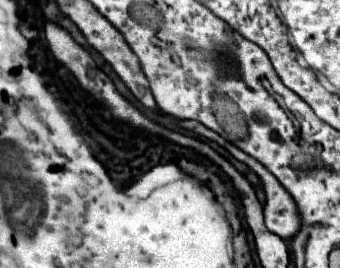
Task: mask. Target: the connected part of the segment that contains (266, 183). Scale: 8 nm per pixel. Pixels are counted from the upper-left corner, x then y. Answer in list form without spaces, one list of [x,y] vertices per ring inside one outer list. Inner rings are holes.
[[[249,157],[249,167],[261,177],[263,189],[267,193],[265,225],[269,227],[269,231],[277,233],[285,241],[293,239],[301,229],[301,213],[295,199],[289,191],[285,191],[277,177],[269,169],[265,169],[257,159]]]

